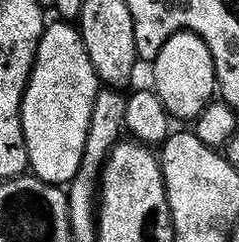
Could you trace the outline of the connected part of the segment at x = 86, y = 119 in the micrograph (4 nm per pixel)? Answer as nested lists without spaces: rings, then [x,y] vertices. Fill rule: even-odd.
[[[65,19],[50,20],[41,32],[33,69],[29,73],[29,82],[25,85],[25,94],[21,100],[21,126],[23,139],[27,143],[27,159],[32,176],[52,185],[68,186],[75,171],[79,171],[79,163],[83,159],[87,126],[91,123],[91,107],[95,103],[98,88],[95,67],[91,67],[91,59],[87,55],[80,28]]]

